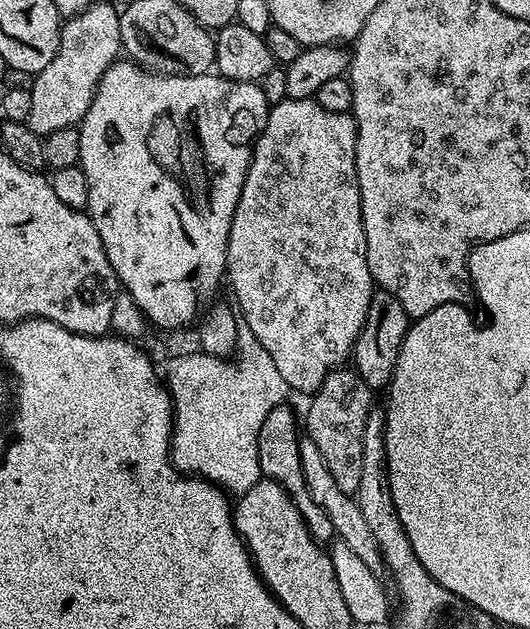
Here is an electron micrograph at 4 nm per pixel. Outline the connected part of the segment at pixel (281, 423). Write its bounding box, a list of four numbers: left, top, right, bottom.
[258,403,336,542]

